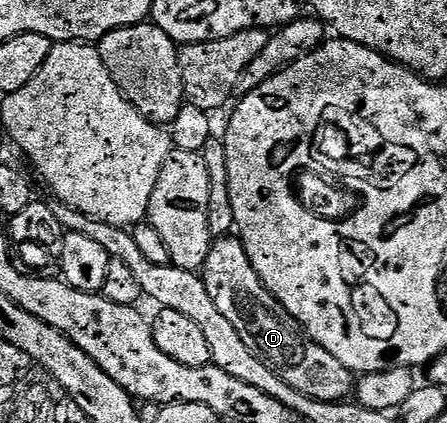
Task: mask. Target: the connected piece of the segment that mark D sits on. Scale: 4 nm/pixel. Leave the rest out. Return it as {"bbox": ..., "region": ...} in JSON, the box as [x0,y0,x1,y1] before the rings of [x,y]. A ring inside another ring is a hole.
{"bbox":[199,235,354,403],"region":[[[236,235],[219,236],[214,239],[205,258],[205,267],[201,269],[199,275],[205,281],[207,294],[211,294],[211,302],[215,302],[219,314],[223,314],[223,318],[227,318],[227,322],[231,322],[231,326],[235,326],[235,330],[239,333],[241,341],[246,344],[247,350],[251,350],[251,354],[255,354],[255,358],[259,358],[259,362],[263,362],[263,366],[267,366],[267,370],[271,370],[271,374],[283,378],[283,382],[287,382],[287,386],[291,386],[291,390],[299,390],[299,394],[306,395],[309,399],[321,400],[324,403],[344,401],[348,397],[345,395],[348,392],[350,395],[354,391],[354,373],[345,368],[343,362],[339,362],[339,358],[335,358],[327,350],[323,350],[307,339],[297,319],[267,290],[267,286],[259,278],[259,274],[251,262],[244,244]]]}

